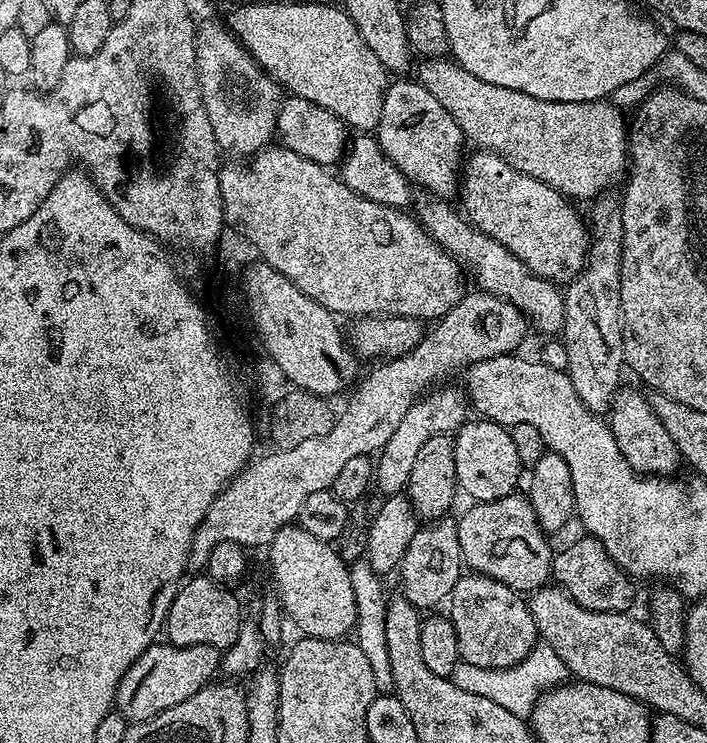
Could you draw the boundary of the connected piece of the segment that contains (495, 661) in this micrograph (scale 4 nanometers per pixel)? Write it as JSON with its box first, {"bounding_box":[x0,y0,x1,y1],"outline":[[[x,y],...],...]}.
{"bounding_box":[446,574,538,668],"outline":[[[475,574],[461,575],[454,586],[452,595],[446,604],[446,612],[454,626],[454,634],[458,634],[458,650],[461,660],[483,668],[512,668],[538,643],[536,623],[532,611],[528,608],[528,600],[519,592],[498,582],[489,576]]]}

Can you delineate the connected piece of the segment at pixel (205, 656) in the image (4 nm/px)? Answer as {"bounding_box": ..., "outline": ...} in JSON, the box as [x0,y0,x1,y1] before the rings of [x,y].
{"bounding_box":[115,642,222,722],"outline":[[[167,642],[149,646],[122,674],[122,682],[116,691],[115,711],[120,712],[129,722],[153,720],[158,714],[186,702],[199,689],[213,679],[215,672],[222,668],[221,649],[214,646],[182,646],[176,648]]]}

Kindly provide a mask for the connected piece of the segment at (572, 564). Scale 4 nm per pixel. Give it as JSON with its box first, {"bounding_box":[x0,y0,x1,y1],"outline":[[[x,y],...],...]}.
{"bounding_box":[551,535,632,612],"outline":[[[581,535],[581,540],[568,544],[552,558],[551,579],[571,596],[578,606],[595,612],[628,612],[632,604],[632,584],[627,572],[621,570],[606,554],[593,536]]]}

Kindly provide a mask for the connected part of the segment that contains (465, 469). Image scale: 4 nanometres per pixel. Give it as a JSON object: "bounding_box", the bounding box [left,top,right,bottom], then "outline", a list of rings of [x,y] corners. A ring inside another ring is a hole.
{"bounding_box":[452,419,522,502],"outline":[[[469,419],[459,429],[452,442],[459,491],[463,495],[465,492],[472,502],[490,502],[511,496],[517,491],[516,483],[519,482],[522,471],[518,450],[514,450],[511,431],[503,424],[495,424],[493,420],[475,419]]]}

